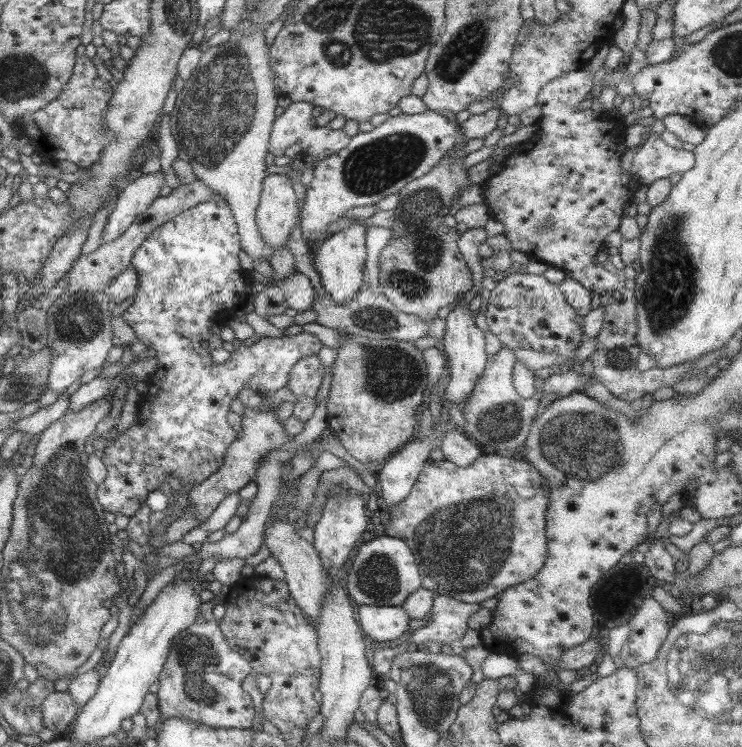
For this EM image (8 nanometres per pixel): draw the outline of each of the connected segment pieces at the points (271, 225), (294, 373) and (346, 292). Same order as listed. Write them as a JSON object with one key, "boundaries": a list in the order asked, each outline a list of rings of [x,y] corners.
{"boundaries":[[[[272,174],[264,180],[264,192],[257,211],[259,232],[268,247],[284,247],[298,222],[298,198],[288,175]]],[[[316,354],[300,359],[292,368],[287,387],[297,398],[293,415],[304,423],[308,423],[309,418],[312,418],[316,410],[316,396],[326,371],[328,369],[324,368]]],[[[354,224],[341,232],[330,235],[316,248],[314,266],[322,280],[322,286],[336,304],[346,304],[356,298],[362,284],[367,260],[367,230]]]]}

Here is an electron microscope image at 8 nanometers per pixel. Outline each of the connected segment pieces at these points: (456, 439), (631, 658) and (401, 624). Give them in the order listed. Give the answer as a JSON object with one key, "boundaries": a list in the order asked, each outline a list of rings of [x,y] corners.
{"boundaries":[[[[459,429],[448,431],[440,438],[440,443],[444,458],[460,468],[469,467],[482,454],[479,446],[468,440],[468,437]]],[[[647,597],[635,614],[629,621],[630,636],[619,654],[624,667],[634,671],[656,658],[673,623],[670,615],[653,597]]],[[[360,605],[357,612],[360,625],[370,641],[399,642],[399,638],[409,630],[410,618],[401,607]]]]}

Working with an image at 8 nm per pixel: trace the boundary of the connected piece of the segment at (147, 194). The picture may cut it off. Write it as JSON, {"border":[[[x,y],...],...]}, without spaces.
{"border":[[[164,173],[135,175],[116,200],[113,212],[108,217],[103,231],[103,243],[110,243],[122,237],[137,216],[159,197],[158,192],[166,184]]]}

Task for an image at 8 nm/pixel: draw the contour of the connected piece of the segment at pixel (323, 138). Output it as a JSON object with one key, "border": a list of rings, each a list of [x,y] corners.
{"border":[[[292,103],[285,112],[276,120],[275,128],[272,128],[271,137],[271,153],[275,157],[282,157],[284,151],[290,148],[293,144],[299,143],[302,147],[302,154],[313,156],[317,162],[310,168],[302,172],[302,184],[309,185],[314,179],[315,166],[328,156],[343,150],[348,146],[351,138],[343,130],[331,130],[330,127],[314,126],[314,111],[315,107],[309,103]]]}

